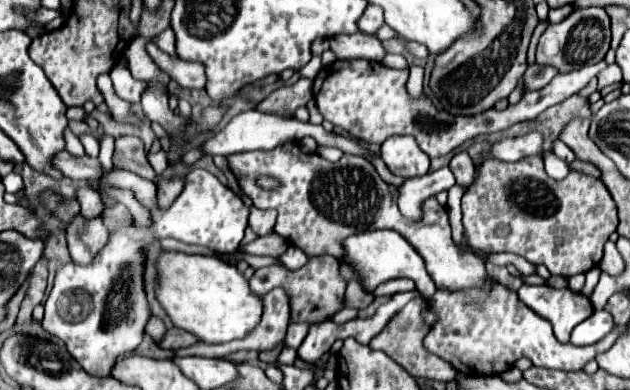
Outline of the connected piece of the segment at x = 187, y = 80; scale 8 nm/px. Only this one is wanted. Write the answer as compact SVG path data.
M152 41L146 43L146 51L158 63L158 67L164 73L168 73L170 77L174 77L182 87L188 87L188 89L204 89L206 87L206 71L204 71L202 63L172 59L164 51L160 51Z

